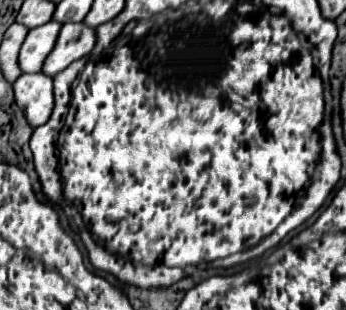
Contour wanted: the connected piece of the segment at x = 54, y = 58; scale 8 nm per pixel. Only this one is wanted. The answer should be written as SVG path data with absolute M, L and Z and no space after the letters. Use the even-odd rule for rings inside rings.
M65 24L61 28L61 36L57 40L57 48L49 54L49 60L45 62L43 72L49 76L55 76L57 72L65 70L71 62L91 54L93 46L97 42L95 28L89 28L87 24Z

